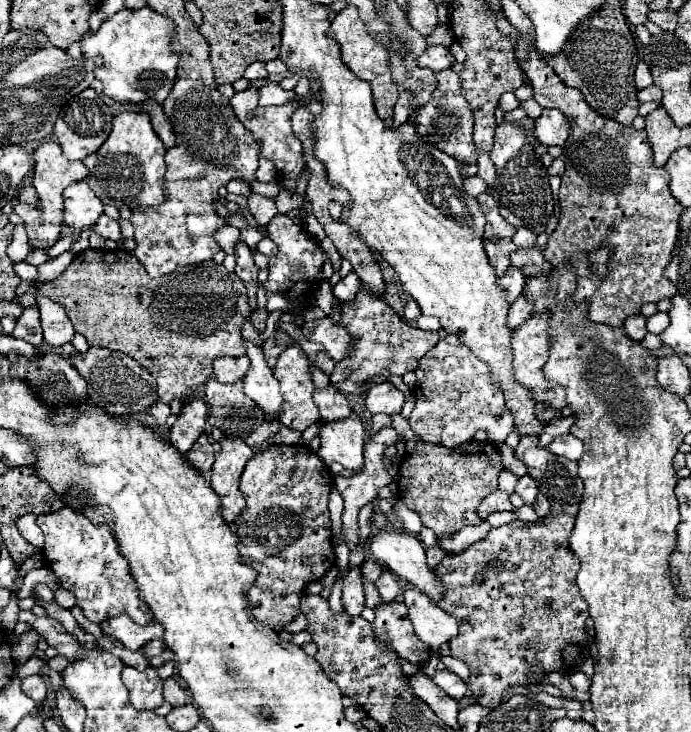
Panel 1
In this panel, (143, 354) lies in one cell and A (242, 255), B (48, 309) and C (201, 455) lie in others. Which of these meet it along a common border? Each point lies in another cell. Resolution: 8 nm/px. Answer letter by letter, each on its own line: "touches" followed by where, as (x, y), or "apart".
A: touches (245, 289)
B: touches (57, 303)
C: apart

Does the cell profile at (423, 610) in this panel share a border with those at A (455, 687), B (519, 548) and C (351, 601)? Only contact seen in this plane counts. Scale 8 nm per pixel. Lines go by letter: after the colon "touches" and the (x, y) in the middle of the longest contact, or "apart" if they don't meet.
A: apart
B: touches (452, 616)
C: apart

